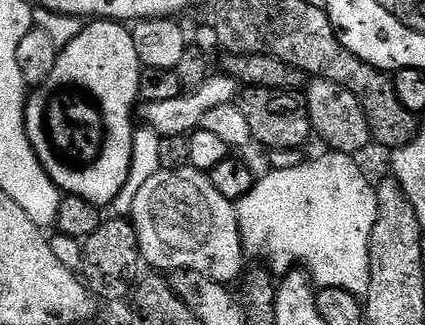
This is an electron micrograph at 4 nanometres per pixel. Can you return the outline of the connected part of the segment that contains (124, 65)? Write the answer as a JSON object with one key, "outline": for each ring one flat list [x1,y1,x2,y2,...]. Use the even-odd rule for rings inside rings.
{"outline":[[93,20,56,54,54,71,27,94,24,102,24,130,34,155,61,194,78,196,95,207,111,206,130,174,132,112,138,109,142,66,134,47,131,28,118,21]]}

